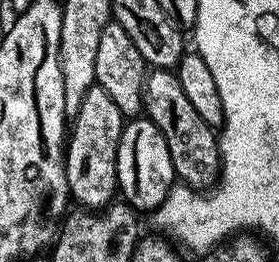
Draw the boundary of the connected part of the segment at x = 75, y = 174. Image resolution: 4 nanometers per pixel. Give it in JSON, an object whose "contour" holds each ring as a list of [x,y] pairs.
{"contour":[[[94,84],[83,96],[83,104],[72,119],[65,148],[65,175],[69,185],[69,197],[78,207],[100,210],[114,201],[117,188],[117,153],[121,129],[126,115],[119,112],[115,100],[107,96],[102,86]]]}

